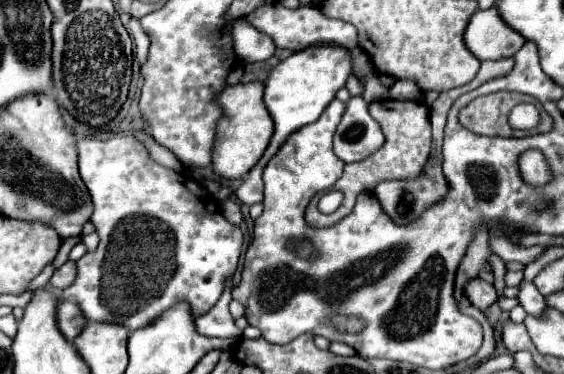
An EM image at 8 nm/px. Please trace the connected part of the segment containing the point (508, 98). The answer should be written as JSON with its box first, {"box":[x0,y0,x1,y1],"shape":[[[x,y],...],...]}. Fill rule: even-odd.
{"box":[460,91,540,137],"shape":[[[500,91],[486,97],[474,99],[468,107],[460,111],[460,123],[478,133],[478,135],[498,135],[498,137],[526,137],[538,133],[538,127],[530,131],[514,131],[508,125],[508,113],[518,103],[534,103],[540,107],[540,103],[534,97],[522,95],[522,93],[510,93]]]}

